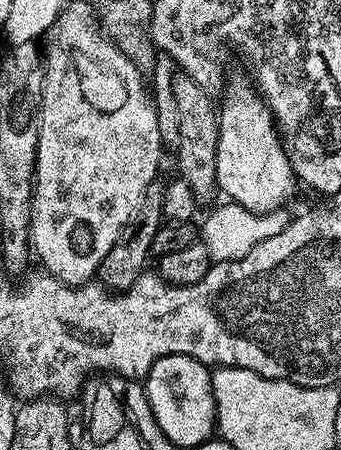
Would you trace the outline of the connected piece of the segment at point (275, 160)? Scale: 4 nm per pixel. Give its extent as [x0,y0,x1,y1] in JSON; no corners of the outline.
[215,82,299,214]

